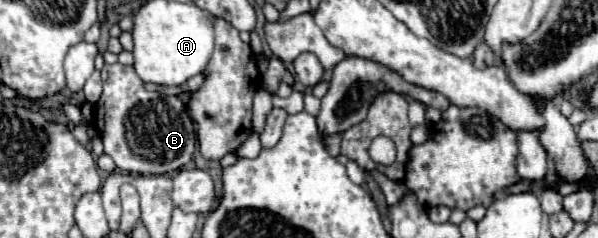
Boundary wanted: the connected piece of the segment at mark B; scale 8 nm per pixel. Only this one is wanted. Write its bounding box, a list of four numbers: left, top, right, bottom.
[93,62,197,174]

